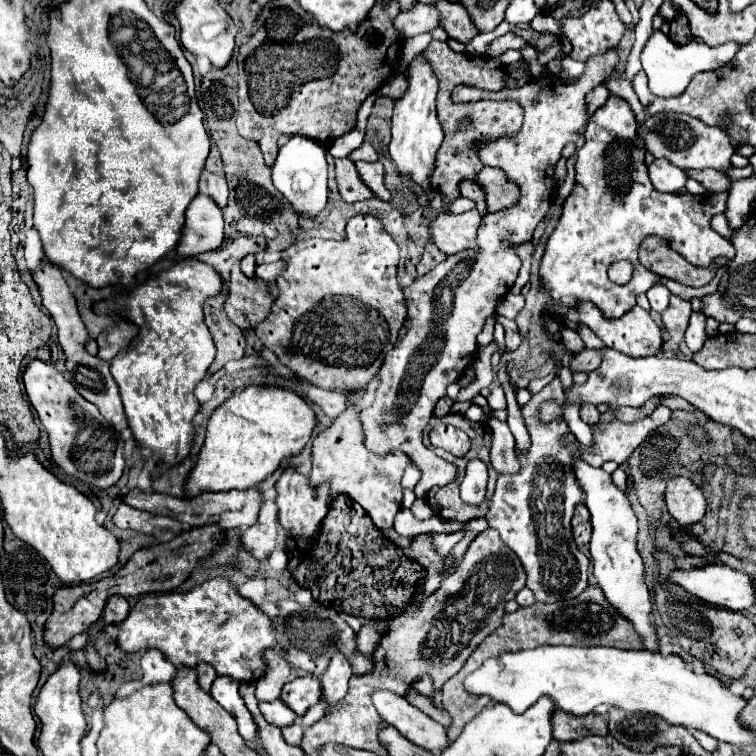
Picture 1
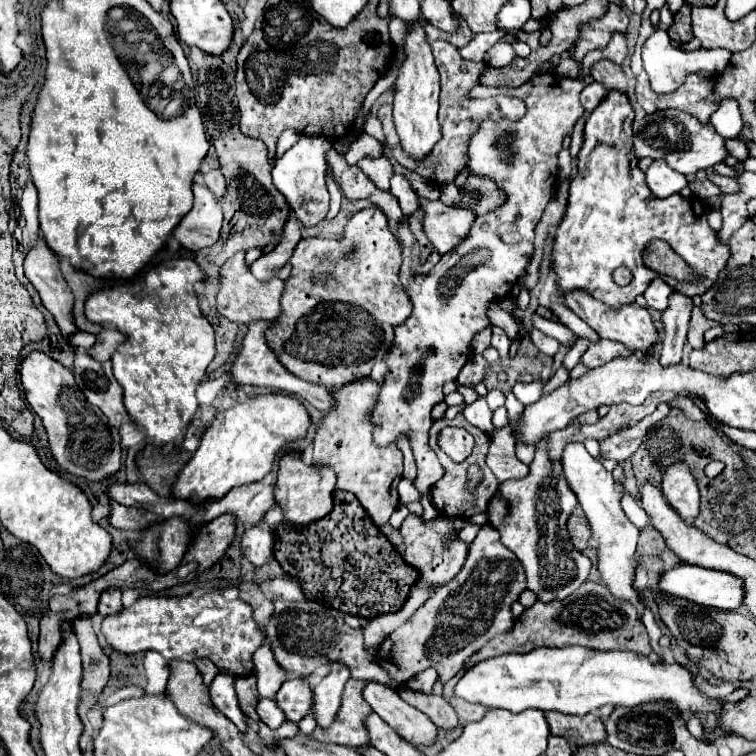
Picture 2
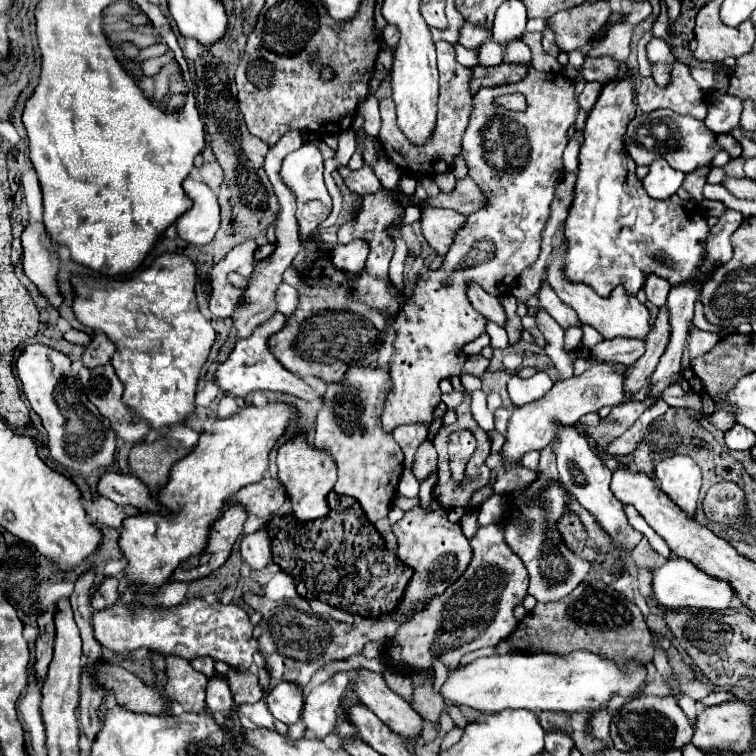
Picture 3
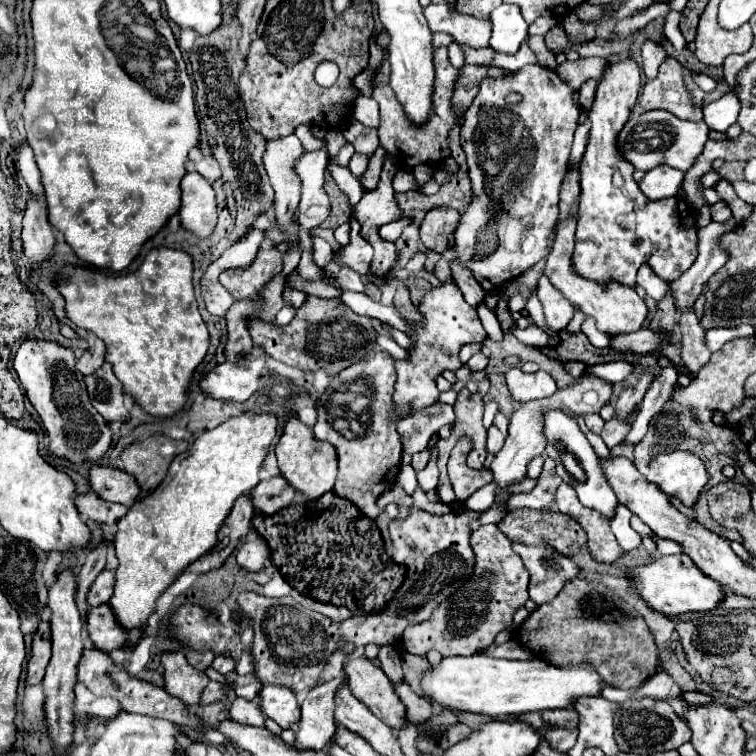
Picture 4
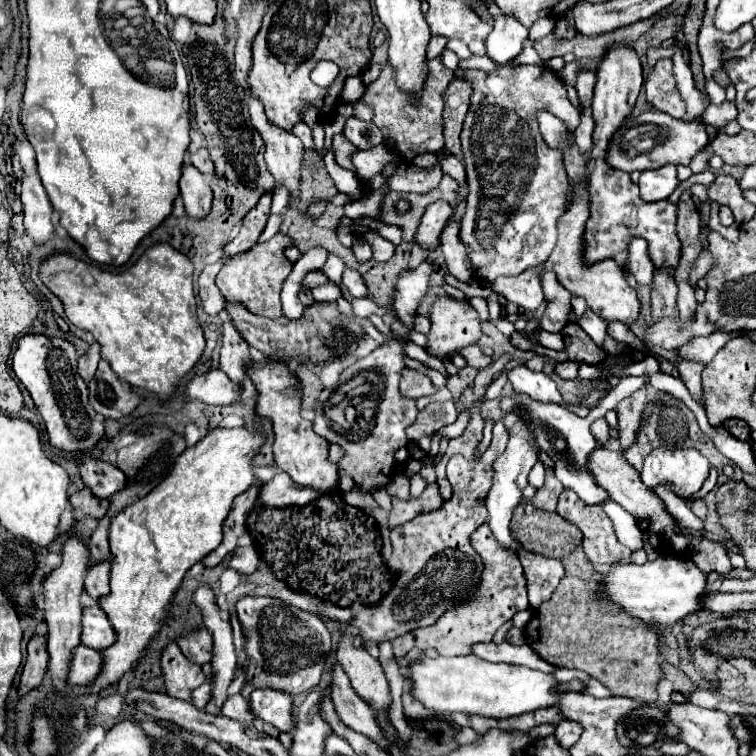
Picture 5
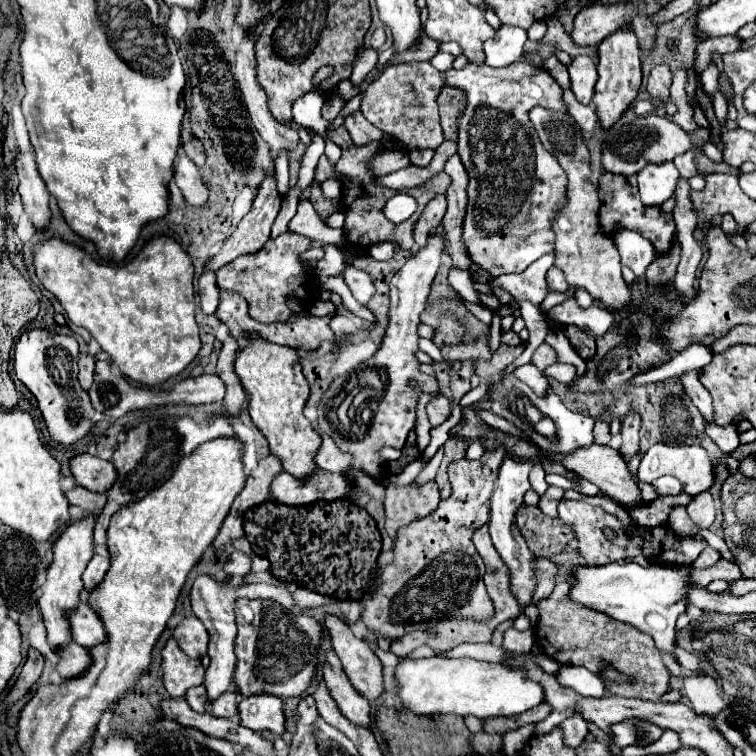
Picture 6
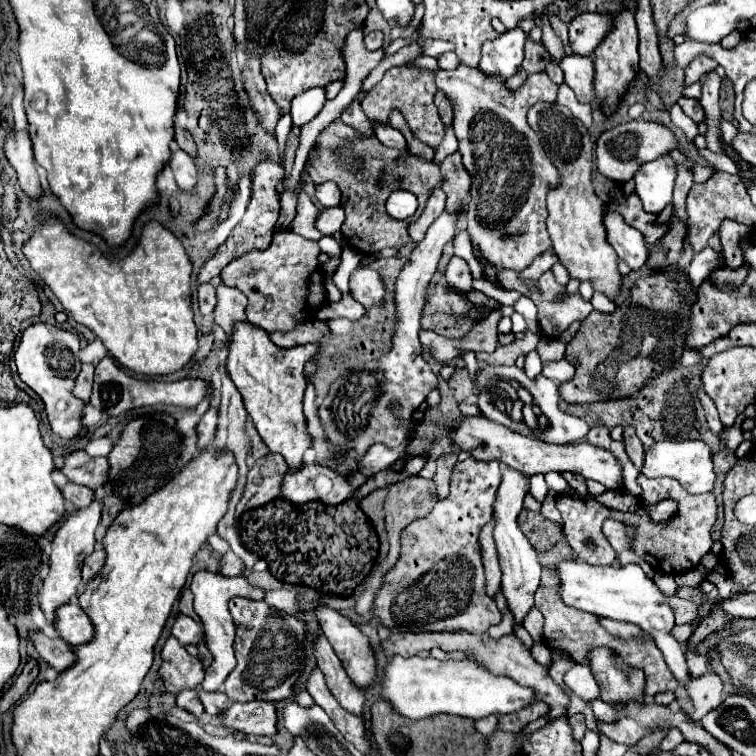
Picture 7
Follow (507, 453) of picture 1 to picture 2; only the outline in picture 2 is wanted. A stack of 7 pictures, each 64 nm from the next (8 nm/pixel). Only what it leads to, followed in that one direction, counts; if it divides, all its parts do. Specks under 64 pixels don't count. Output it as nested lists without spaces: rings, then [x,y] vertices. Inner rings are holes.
[[[510,426],[496,428],[490,444],[490,452],[486,456],[488,468],[498,476],[498,482],[506,480],[520,480],[530,474],[530,468],[526,464],[520,464],[520,460],[514,454],[514,436]]]

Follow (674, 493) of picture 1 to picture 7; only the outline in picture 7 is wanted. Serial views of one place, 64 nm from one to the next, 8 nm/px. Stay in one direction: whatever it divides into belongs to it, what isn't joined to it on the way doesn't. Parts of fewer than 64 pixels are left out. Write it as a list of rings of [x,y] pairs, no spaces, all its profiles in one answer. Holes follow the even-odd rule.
[[[664,440],[650,446],[646,452],[642,474],[648,478],[674,478],[678,480],[690,494],[704,494],[712,492],[714,488],[714,470],[712,470],[712,452],[702,440]]]

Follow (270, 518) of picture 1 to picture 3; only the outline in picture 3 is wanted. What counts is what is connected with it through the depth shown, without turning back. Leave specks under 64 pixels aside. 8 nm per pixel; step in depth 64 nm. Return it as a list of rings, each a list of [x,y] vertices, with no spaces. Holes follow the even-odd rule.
[[[258,530],[254,534],[246,534],[242,538],[242,544],[240,544],[240,554],[242,554],[242,560],[246,564],[250,564],[250,568],[262,570],[272,560],[270,538],[268,538],[266,530]]]

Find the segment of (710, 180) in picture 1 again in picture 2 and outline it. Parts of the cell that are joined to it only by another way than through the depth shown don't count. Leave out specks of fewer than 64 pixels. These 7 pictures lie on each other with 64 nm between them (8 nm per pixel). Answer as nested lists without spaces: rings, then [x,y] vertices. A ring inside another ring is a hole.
[[[708,172],[708,178],[710,178],[710,180],[712,180],[716,186],[720,186],[720,190],[722,190],[724,194],[740,192],[740,182],[738,182],[738,178],[736,178],[736,176],[728,178],[728,176],[718,176],[718,174]]]

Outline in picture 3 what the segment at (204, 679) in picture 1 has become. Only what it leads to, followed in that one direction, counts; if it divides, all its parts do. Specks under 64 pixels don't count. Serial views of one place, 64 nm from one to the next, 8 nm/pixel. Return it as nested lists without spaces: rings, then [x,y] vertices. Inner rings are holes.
[[[198,656],[198,658],[192,660],[190,664],[192,664],[192,668],[196,668],[196,670],[202,672],[202,674],[206,674],[208,678],[214,676],[214,660],[212,660],[210,656]]]

